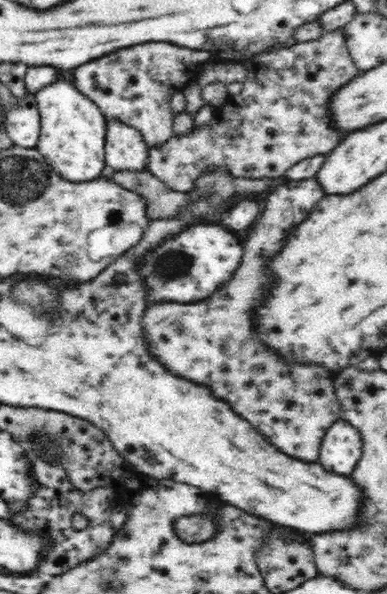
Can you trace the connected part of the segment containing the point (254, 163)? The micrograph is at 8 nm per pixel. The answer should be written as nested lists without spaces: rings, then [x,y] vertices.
[[[337,28],[332,32],[321,34],[318,39],[308,40],[289,47],[279,46],[269,48],[255,54],[243,63],[245,79],[242,82],[241,95],[233,97],[233,103],[239,109],[239,119],[225,119],[219,123],[215,117],[213,125],[203,129],[195,129],[182,136],[173,135],[167,143],[158,148],[149,148],[149,171],[167,187],[186,192],[193,188],[193,181],[209,167],[224,169],[234,177],[277,178],[286,175],[286,171],[299,161],[315,157],[317,154],[328,154],[337,144],[340,144],[351,131],[343,131],[336,127],[330,117],[330,99],[353,77],[363,70],[359,69],[349,55],[345,45],[344,29]]]

